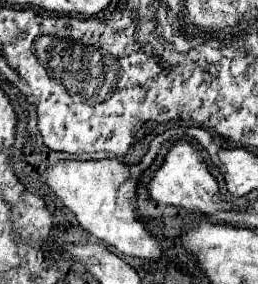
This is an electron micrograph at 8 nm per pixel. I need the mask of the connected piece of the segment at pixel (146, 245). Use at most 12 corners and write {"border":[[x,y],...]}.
{"border":[[117,159],[57,161],[41,173],[97,239],[141,259],[161,247],[137,221],[137,165]]}

